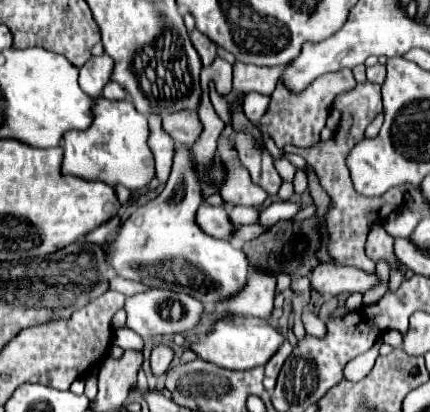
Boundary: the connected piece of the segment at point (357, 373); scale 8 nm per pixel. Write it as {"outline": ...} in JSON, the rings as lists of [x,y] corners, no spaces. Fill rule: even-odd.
{"outline":[[[380,336],[378,338],[378,343],[376,343],[368,353],[354,357],[354,359],[344,367],[344,379],[352,381],[352,383],[358,383],[360,379],[364,379],[364,377],[372,371],[374,359],[376,359],[376,355],[378,355],[378,347],[380,347],[383,342],[384,340],[382,336]]]}

